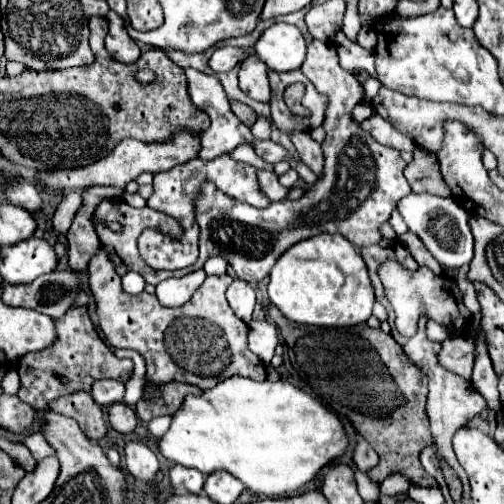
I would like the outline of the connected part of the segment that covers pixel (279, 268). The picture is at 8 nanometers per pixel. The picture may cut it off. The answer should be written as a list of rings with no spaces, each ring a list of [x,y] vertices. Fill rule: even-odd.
[[[319,233],[295,243],[269,273],[269,299],[291,321],[316,327],[351,327],[371,317],[375,293],[359,251],[343,237]]]

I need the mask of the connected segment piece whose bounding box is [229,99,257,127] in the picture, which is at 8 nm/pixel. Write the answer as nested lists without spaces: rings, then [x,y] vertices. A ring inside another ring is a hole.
[[[231,99],[229,103],[231,103],[231,111],[239,117],[239,121],[241,121],[243,125],[249,125],[249,127],[251,127],[251,125],[255,123],[255,115],[257,115],[257,113],[255,113],[249,105],[245,105],[245,103],[241,103],[241,101],[233,101],[233,99]]]

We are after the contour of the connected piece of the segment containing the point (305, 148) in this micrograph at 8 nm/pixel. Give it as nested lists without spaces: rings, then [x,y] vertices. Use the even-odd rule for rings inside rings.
[[[305,131],[303,133],[291,133],[289,135],[301,161],[311,167],[311,171],[317,175],[317,177],[323,177],[323,151],[321,151],[321,145],[317,141],[313,141]]]

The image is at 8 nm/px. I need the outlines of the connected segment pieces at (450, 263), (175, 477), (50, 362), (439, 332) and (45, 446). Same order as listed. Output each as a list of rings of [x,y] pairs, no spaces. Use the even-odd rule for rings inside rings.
[[[409,193],[397,203],[397,211],[405,219],[409,231],[425,243],[425,247],[443,267],[463,267],[469,265],[473,259],[473,235],[469,229],[469,213],[463,209],[461,217],[461,209],[463,207],[453,197],[439,197],[429,193]]]
[[[175,465],[169,475],[171,475],[171,485],[175,493],[201,493],[205,483],[203,473],[183,465]]]
[[[71,307],[63,319],[55,319],[55,329],[57,329],[57,339],[53,345],[49,345],[43,351],[27,353],[19,361],[19,377],[21,377],[21,389],[19,389],[19,399],[27,401],[33,409],[41,411],[45,409],[53,399],[65,395],[65,393],[75,393],[81,389],[91,391],[91,383],[95,379],[117,379],[117,381],[127,381],[133,369],[131,359],[119,359],[115,353],[101,341],[97,335],[87,309],[83,307]]]
[[[427,319],[427,337],[429,337],[431,341],[439,341],[439,343],[441,343],[441,341],[447,337],[447,331],[445,331],[445,327],[441,327],[439,323]]]
[[[31,433],[31,435],[27,435],[27,437],[23,439],[23,445],[33,453],[33,457],[35,457],[37,461],[55,455],[55,451],[53,451],[51,445],[43,439],[41,433]]]

